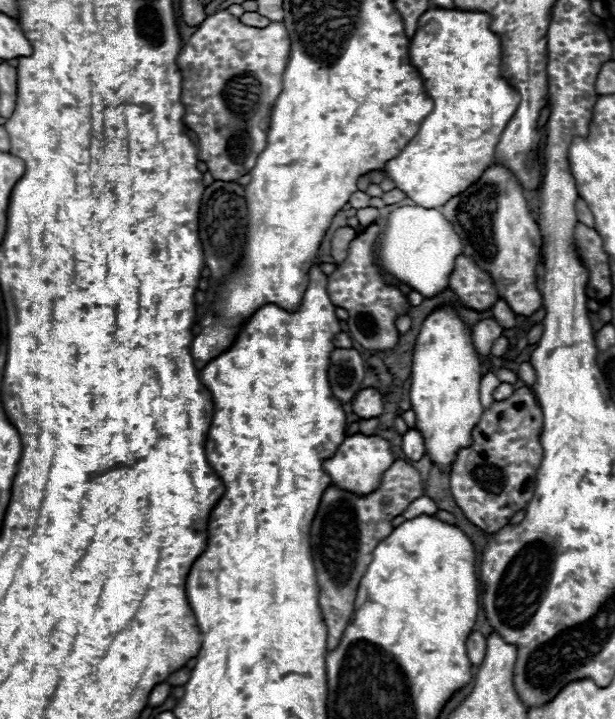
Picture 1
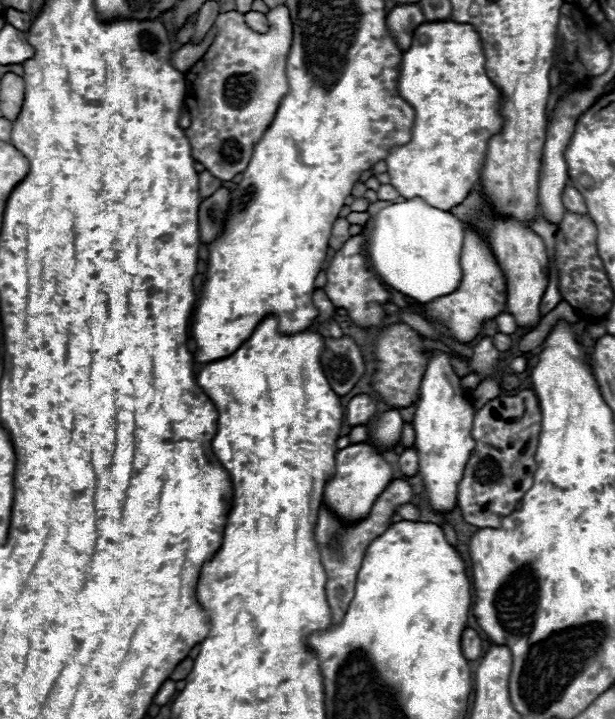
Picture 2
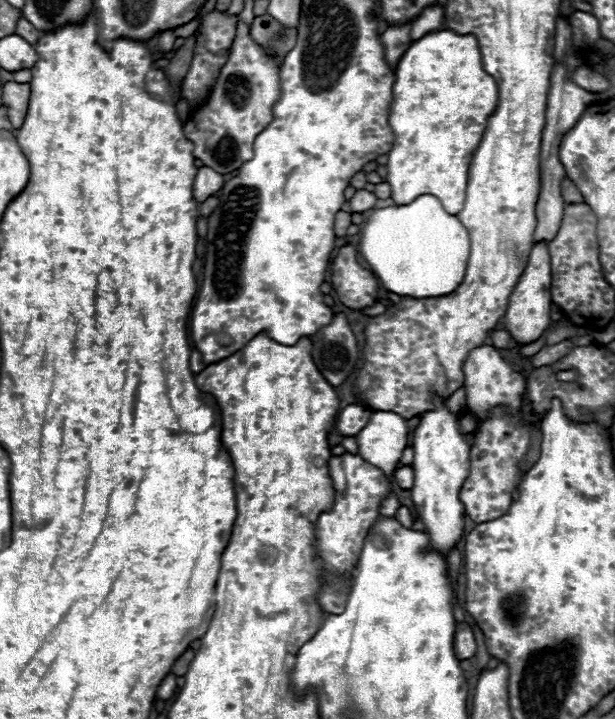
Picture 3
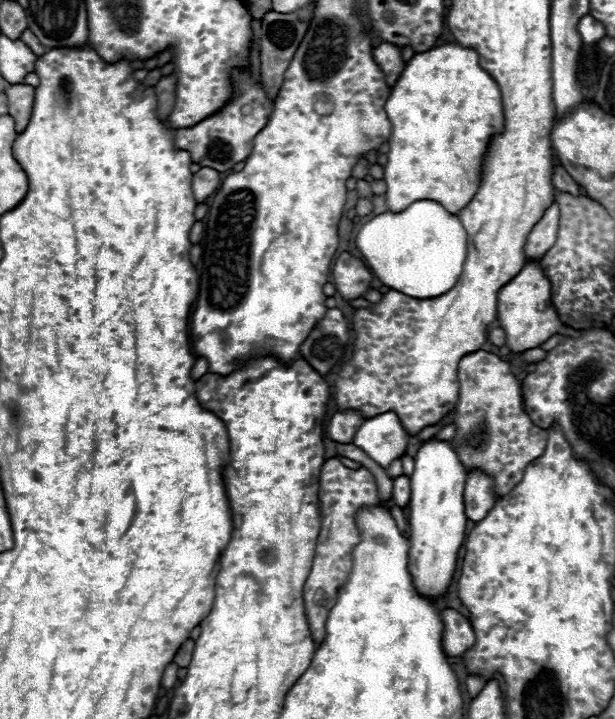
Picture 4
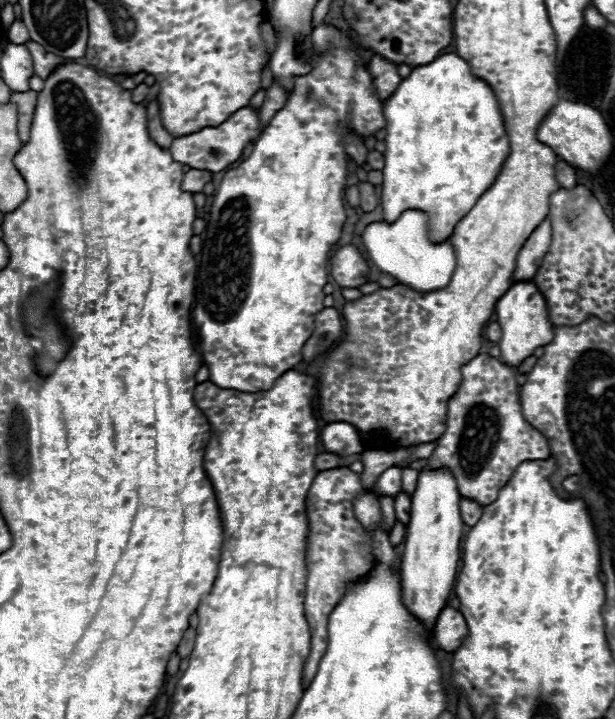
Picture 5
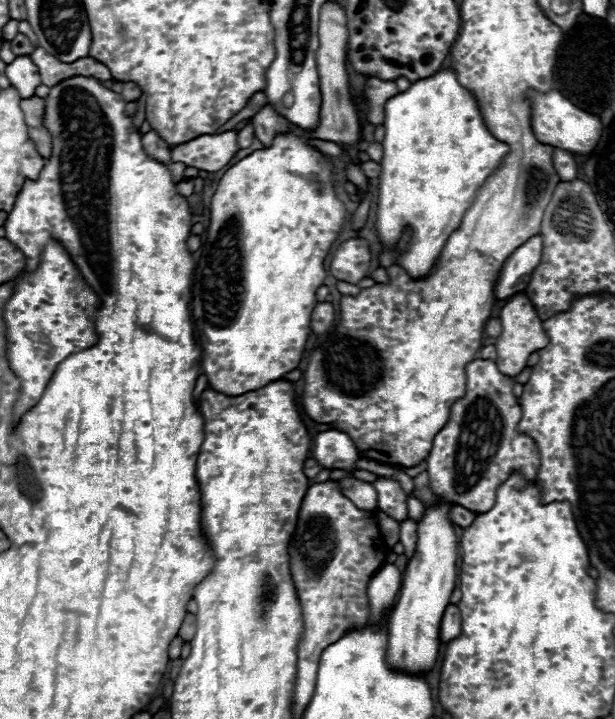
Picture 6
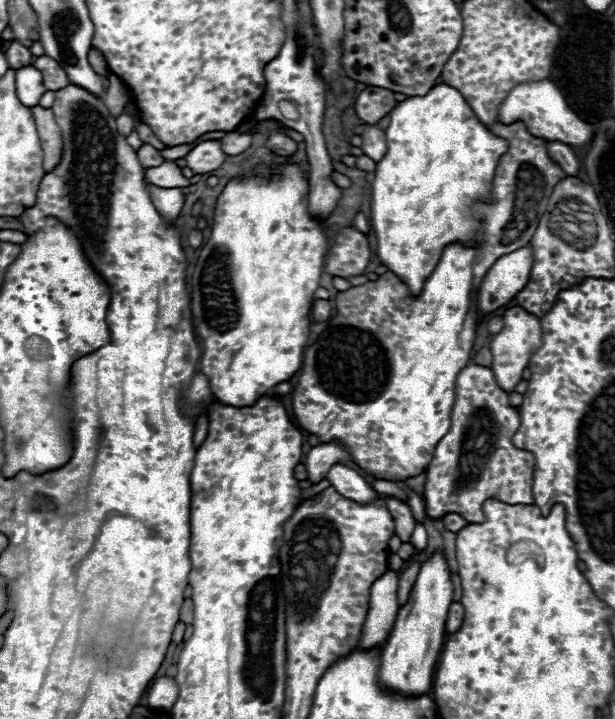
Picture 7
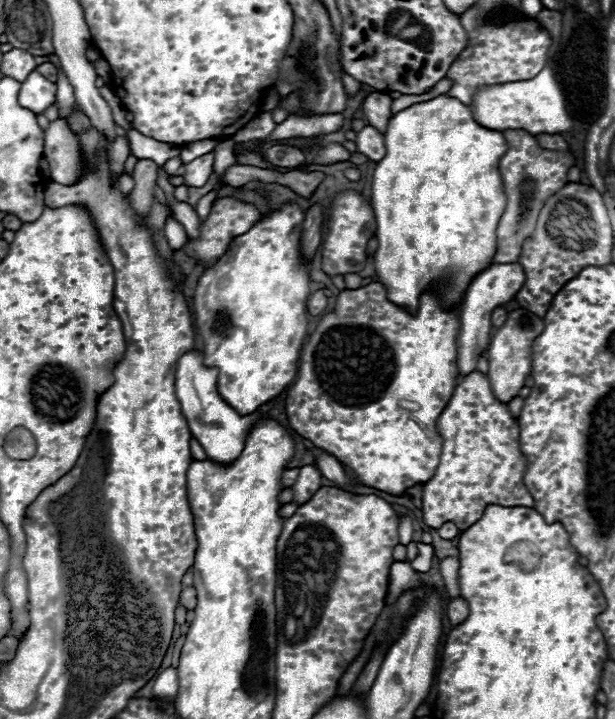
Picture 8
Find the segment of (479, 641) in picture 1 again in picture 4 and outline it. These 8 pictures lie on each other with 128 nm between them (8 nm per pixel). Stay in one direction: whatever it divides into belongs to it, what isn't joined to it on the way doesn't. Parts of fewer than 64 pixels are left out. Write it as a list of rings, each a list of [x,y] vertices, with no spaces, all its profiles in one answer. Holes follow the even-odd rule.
[[[444,608],[442,610],[444,634],[442,634],[442,648],[448,656],[462,656],[474,644],[474,630],[470,622],[456,610]]]

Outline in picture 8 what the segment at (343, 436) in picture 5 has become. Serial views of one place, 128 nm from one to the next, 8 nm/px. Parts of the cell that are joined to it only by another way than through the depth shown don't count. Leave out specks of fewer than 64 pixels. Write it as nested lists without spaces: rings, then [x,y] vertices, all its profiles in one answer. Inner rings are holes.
[[[314,464],[300,468],[300,474],[298,474],[296,482],[292,484],[294,502],[298,506],[306,504],[316,494],[316,490],[320,488],[320,480],[322,480],[322,474],[320,474],[320,470]]]

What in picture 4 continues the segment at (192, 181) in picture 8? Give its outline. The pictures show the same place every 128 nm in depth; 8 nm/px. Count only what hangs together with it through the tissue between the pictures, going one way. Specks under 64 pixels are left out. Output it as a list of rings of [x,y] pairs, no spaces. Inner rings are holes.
[[[236,70],[232,74],[232,80],[236,90],[236,96],[232,98],[232,102],[228,102],[220,112],[198,122],[196,126],[180,128],[174,134],[174,146],[190,152],[190,158],[194,164],[200,164],[202,168],[208,166],[218,172],[226,172],[234,164],[250,156],[254,136],[268,124],[268,118],[272,114],[272,102],[266,98],[262,84],[256,84],[250,74],[240,74]]]

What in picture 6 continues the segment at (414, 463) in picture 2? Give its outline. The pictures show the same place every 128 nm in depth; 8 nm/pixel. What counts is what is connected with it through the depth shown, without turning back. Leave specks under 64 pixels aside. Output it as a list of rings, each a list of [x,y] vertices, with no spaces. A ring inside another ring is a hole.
[[[408,518],[404,522],[400,522],[400,542],[404,546],[404,556],[406,560],[410,560],[416,552],[416,540],[418,540],[418,534],[416,534],[416,524]]]

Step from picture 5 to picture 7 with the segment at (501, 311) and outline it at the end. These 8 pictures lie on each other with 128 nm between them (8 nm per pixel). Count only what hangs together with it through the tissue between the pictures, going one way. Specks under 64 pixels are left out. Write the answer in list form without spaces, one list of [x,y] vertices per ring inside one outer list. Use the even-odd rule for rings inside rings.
[[[514,306],[504,312],[504,328],[490,342],[490,352],[492,352],[492,366],[490,368],[494,372],[498,386],[504,392],[508,392],[508,394],[514,392],[516,384],[522,380],[522,372],[528,366],[532,352],[540,346],[540,342],[542,342],[540,340],[540,320],[534,314],[526,312],[520,306]]]

